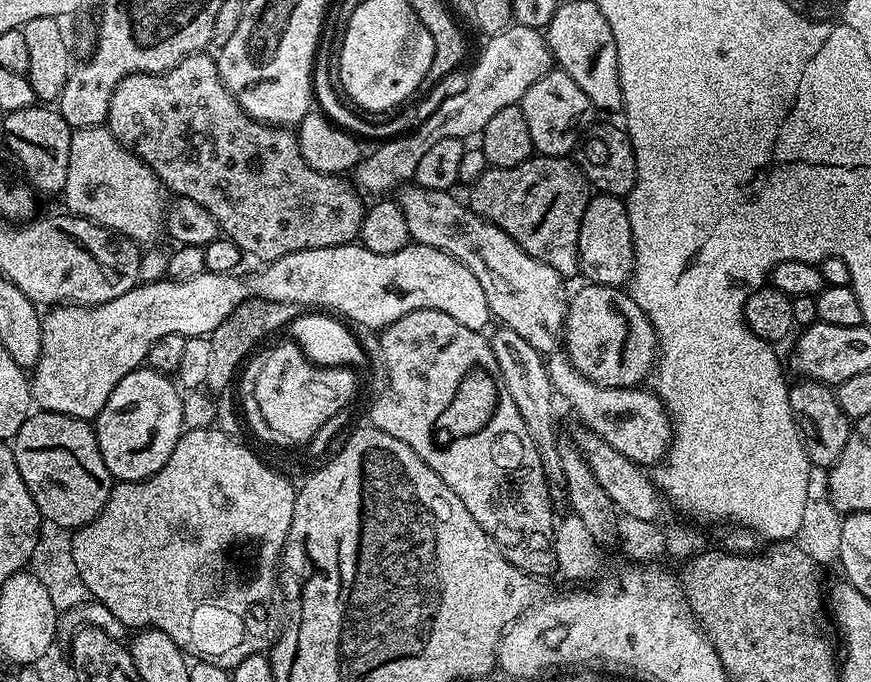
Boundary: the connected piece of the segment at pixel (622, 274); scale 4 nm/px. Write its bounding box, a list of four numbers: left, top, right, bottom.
[578,194,636,288]

